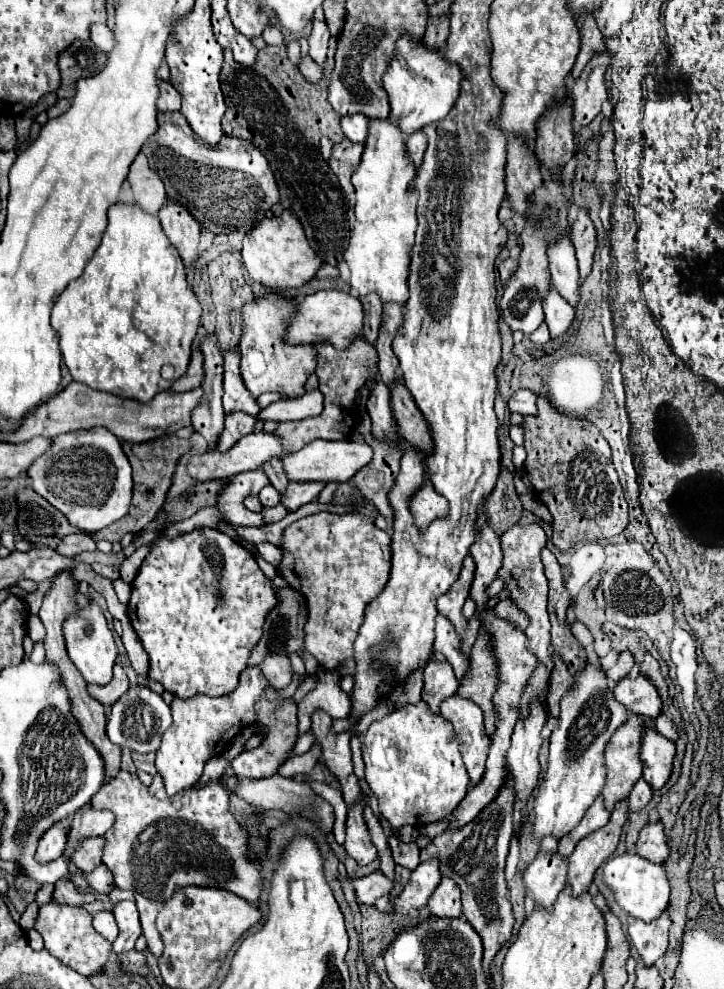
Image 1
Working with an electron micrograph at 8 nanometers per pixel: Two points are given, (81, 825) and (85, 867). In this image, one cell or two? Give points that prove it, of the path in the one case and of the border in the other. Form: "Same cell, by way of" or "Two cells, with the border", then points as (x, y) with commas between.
Two cells, with the border (68, 858), (68, 854), (71, 854), (72, 850), (75, 850), (75, 847), (78, 846), (78, 842), (81, 839), (92, 836), (105, 836)

